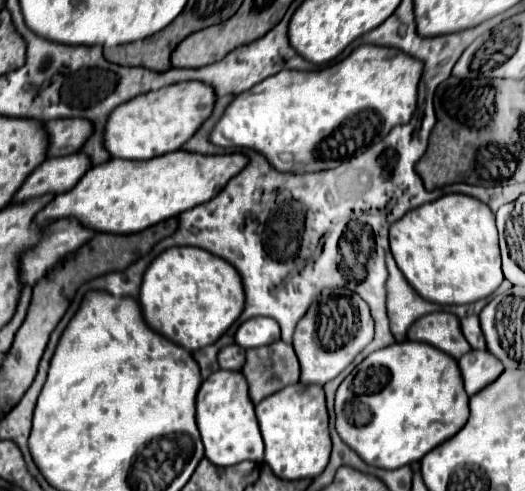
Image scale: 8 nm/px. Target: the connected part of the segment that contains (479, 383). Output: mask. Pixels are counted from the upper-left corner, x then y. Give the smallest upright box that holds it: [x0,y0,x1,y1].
[459,350,503,396]

